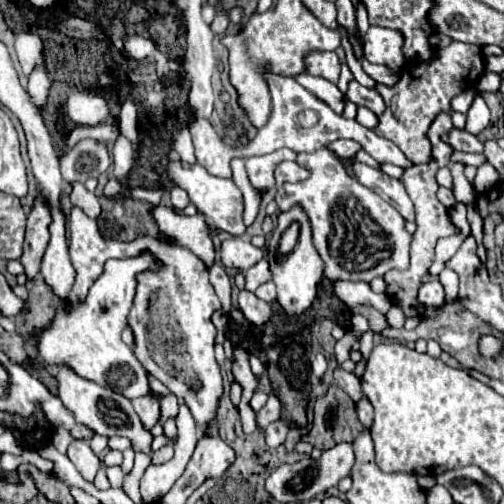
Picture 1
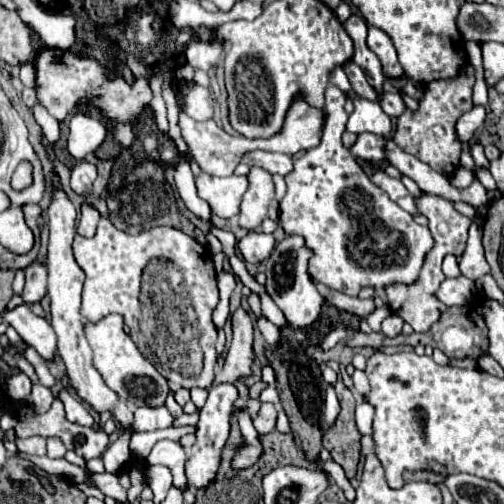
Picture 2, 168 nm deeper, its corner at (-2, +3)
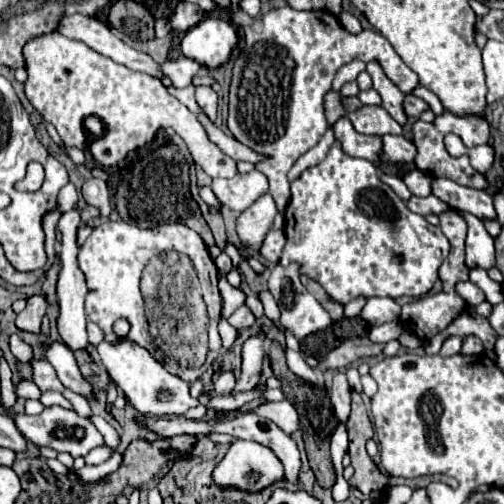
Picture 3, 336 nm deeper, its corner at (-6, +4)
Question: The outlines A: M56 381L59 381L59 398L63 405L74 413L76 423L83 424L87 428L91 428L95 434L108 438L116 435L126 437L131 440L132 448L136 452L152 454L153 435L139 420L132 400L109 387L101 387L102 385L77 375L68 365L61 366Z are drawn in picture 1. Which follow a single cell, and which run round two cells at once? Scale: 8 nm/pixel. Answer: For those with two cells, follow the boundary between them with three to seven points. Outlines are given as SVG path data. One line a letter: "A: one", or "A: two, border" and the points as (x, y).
A: one

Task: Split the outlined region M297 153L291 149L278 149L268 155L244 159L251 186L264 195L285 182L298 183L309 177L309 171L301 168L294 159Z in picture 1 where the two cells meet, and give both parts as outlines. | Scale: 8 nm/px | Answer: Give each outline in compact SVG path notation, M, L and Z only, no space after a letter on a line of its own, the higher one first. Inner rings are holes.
M284 148L268 155L244 159L251 186L262 195L266 194L270 189L275 189L274 169L276 165L281 161L293 161L296 157L297 153L291 151L291 149Z
M294 160L281 161L274 169L276 186L284 185L285 182L298 183L307 177L309 177L309 171L301 168Z

